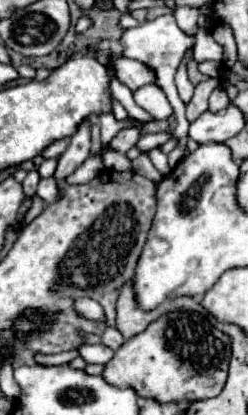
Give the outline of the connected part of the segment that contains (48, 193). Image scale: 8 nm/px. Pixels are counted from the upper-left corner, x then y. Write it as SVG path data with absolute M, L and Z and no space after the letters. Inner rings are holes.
M46 177L46 179L40 179L38 183L38 197L42 197L46 203L54 203L56 199L60 199L60 193L56 189L56 181L54 177Z

